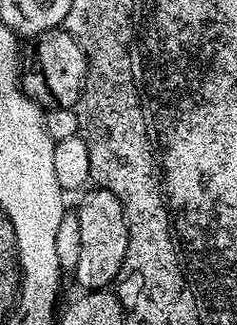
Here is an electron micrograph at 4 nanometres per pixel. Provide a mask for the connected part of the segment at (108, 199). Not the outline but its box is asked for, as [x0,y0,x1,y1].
[75,187,129,290]

